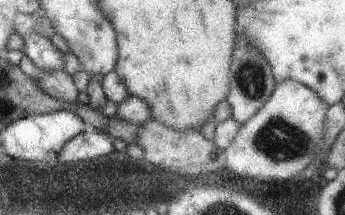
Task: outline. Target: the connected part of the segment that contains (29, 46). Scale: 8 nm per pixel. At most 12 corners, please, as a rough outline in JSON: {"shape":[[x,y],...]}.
{"shape":[[42,35],[22,37],[22,54],[39,70],[61,70],[61,53]]}

